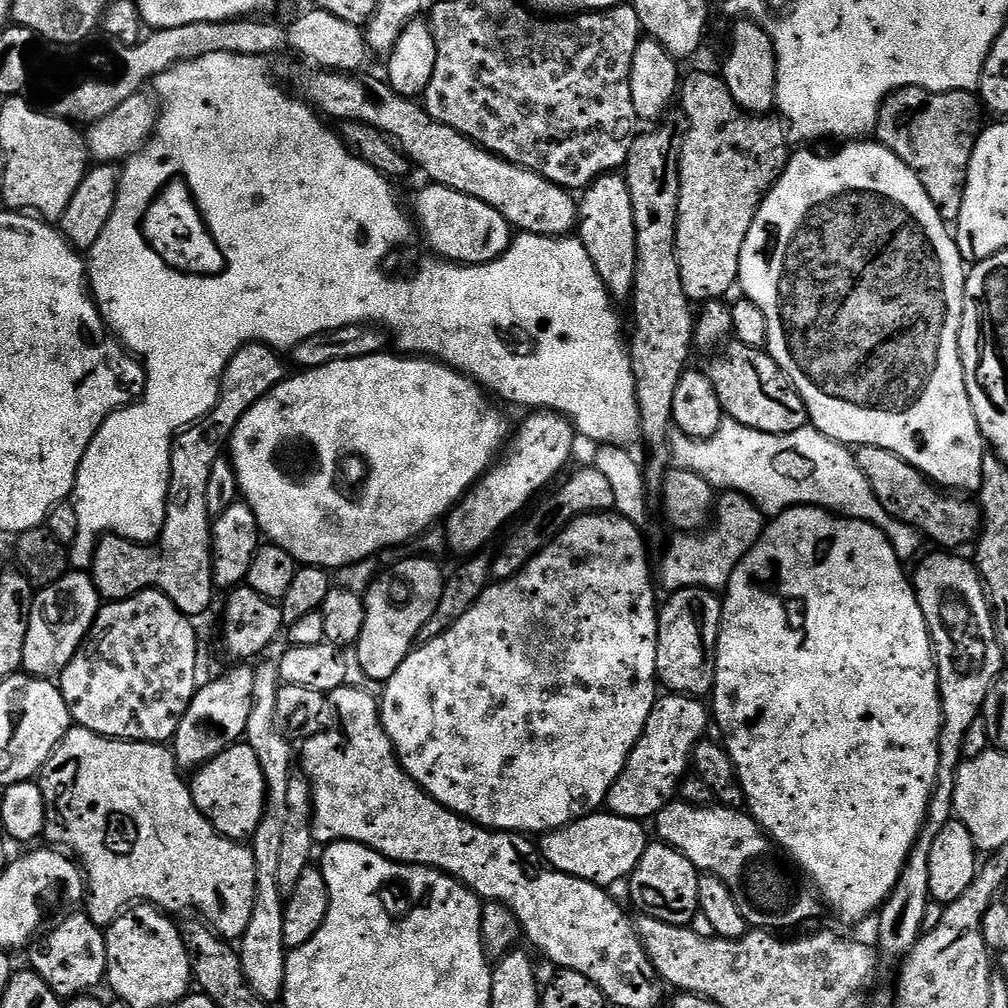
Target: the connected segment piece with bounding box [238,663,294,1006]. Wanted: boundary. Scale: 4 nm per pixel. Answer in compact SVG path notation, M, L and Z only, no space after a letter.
M275 663L255 665L254 698L250 706L250 718L246 722L243 739L258 754L258 766L262 766L264 779L264 813L258 822L258 830L250 837L250 847L256 863L256 893L254 910L250 910L250 926L246 926L238 941L238 951L246 982L268 1005L281 999L286 978L286 962L290 949L284 945L282 926L284 925L284 905L286 898L278 890L278 862L282 847L282 830L286 827L286 817L290 806L286 802L290 782L294 775L293 741L280 731L278 720L278 690L280 689L280 670Z

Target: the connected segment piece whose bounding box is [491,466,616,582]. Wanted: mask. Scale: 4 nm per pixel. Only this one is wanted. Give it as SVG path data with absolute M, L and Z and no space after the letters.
M595 466L580 468L565 484L559 484L560 483L557 483L555 487L539 501L539 503L541 502L540 505L537 503L535 507L515 525L515 528L517 527L516 533L505 542L504 549L500 552L500 557L497 555L492 561L491 579L493 581L509 580L518 575L551 540L556 539L556 535L558 535L571 520L576 520L579 516L591 516L594 512L611 513L613 509L615 509L614 489L610 487L610 481L607 480L606 474L600 473Z

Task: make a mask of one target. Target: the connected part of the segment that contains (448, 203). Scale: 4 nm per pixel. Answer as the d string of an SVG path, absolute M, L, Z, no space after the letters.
M441 184L425 185L416 196L414 220L437 257L453 264L492 264L509 255L514 229L494 206Z

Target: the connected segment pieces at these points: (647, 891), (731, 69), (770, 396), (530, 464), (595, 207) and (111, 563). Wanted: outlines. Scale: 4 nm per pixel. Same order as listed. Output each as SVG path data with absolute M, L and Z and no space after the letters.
M652 842L642 854L626 887L632 895L632 904L637 908L637 913L658 918L667 924L688 926L700 910L698 902L700 877L701 873L696 871L690 858L686 858L678 849L671 848L669 844Z
M740 18L732 28L732 49L724 60L722 79L734 102L746 112L768 114L776 108L776 45L763 23Z
M739 342L729 343L724 350L724 356L716 356L706 365L706 371L710 382L714 382L714 390L718 390L718 402L722 402L727 419L737 420L742 426L759 432L779 436L809 427L802 394L798 394L788 375L767 351L747 348Z
M536 410L525 416L528 417L521 422L517 432L515 429L503 455L468 489L468 493L460 499L460 503L455 505L446 517L448 528L443 529L444 536L449 549L453 553L456 551L460 558L469 558L487 549L487 544L503 530L504 524L510 523L511 525L533 503L532 496L539 497L557 479L555 476L567 466L568 459L572 456L572 447L575 446L576 440L578 441L578 433L569 420L558 412L547 410Z
M623 175L599 176L583 189L578 200L578 238L586 246L586 254L590 254L590 262L594 262L594 270L598 270L598 278L602 278L613 301L627 301L636 277L636 227L630 190Z
M244 344L234 358L230 358L220 379L218 402L201 420L177 432L173 439L168 505L158 543L155 546L131 542L97 543L90 575L101 601L125 600L140 592L155 590L166 594L166 598L190 618L197 618L211 606L214 516L207 506L210 472L231 441L238 422L242 422L242 414L286 379L284 360L280 356L283 355L267 344Z

